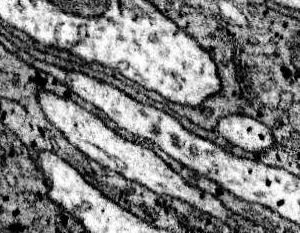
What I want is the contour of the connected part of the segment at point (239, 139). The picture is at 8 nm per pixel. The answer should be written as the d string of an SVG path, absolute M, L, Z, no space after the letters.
M226 115L218 121L216 129L230 145L238 145L252 153L274 145L272 131L264 123L246 115Z

